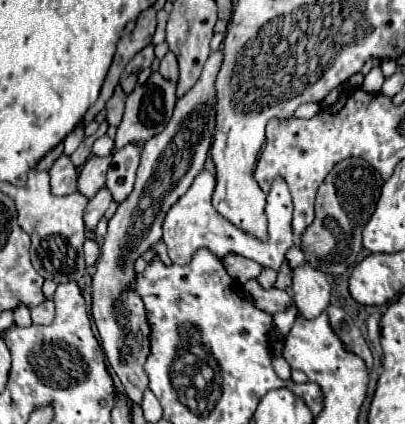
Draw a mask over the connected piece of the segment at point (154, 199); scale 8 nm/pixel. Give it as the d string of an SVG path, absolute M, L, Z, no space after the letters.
M223 50L211 52L201 78L197 84L177 100L173 118L169 120L163 134L157 134L141 150L141 162L137 168L135 188L127 202L117 208L115 216L109 220L109 230L101 248L101 256L95 264L97 272L93 276L93 318L101 336L101 346L105 356L119 376L125 392L131 401L142 401L148 388L148 376L143 364L149 356L149 322L147 310L139 294L133 292L131 284L135 280L133 260L143 256L151 246L161 240L163 214L187 192L187 186L203 170L207 152L213 144L215 116L217 116L217 92L215 78L223 62Z

